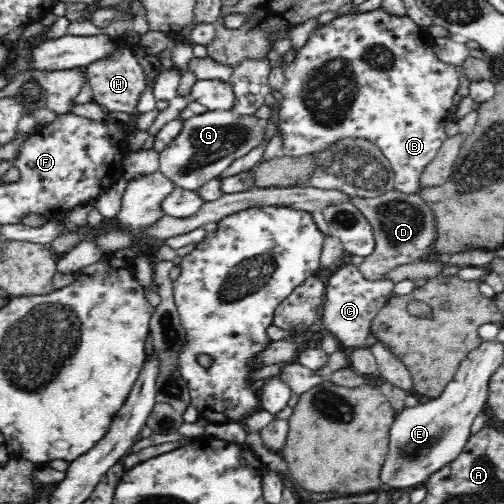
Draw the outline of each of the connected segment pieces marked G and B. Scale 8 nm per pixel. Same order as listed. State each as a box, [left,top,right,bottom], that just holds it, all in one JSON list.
[[159,109,268,191],[279,9,459,194]]

